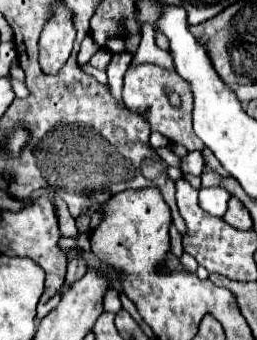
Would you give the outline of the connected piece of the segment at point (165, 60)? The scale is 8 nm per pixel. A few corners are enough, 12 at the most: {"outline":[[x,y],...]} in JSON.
{"outline":[[141,26],[142,38],[133,64],[157,62],[173,70],[167,50],[157,46],[153,27]]}

